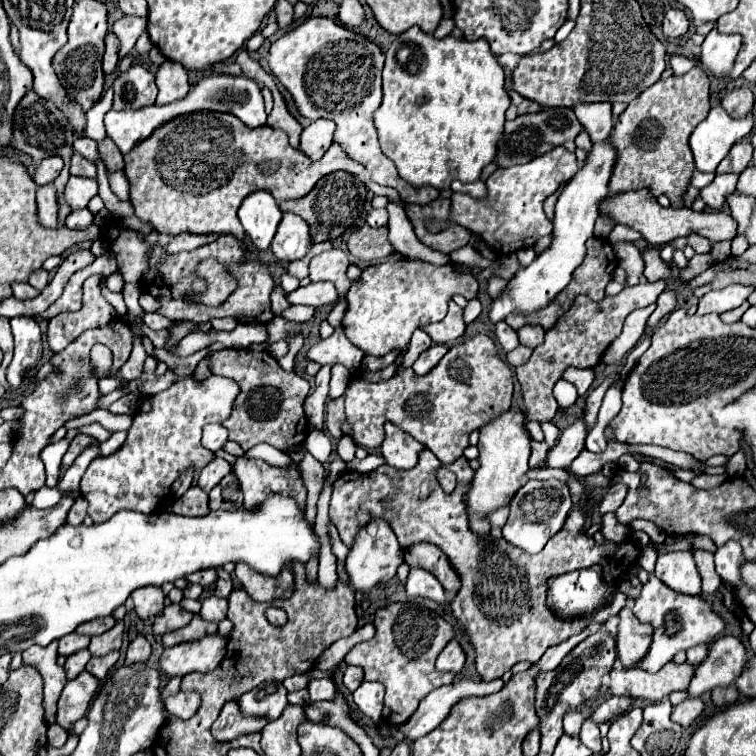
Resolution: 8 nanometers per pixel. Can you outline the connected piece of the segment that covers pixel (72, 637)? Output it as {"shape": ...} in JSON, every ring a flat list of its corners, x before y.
{"shape":[[69,634,69,636,63,636,59,640,59,654,61,656,71,656,83,648,89,646,89,636,79,636,79,634]]}

